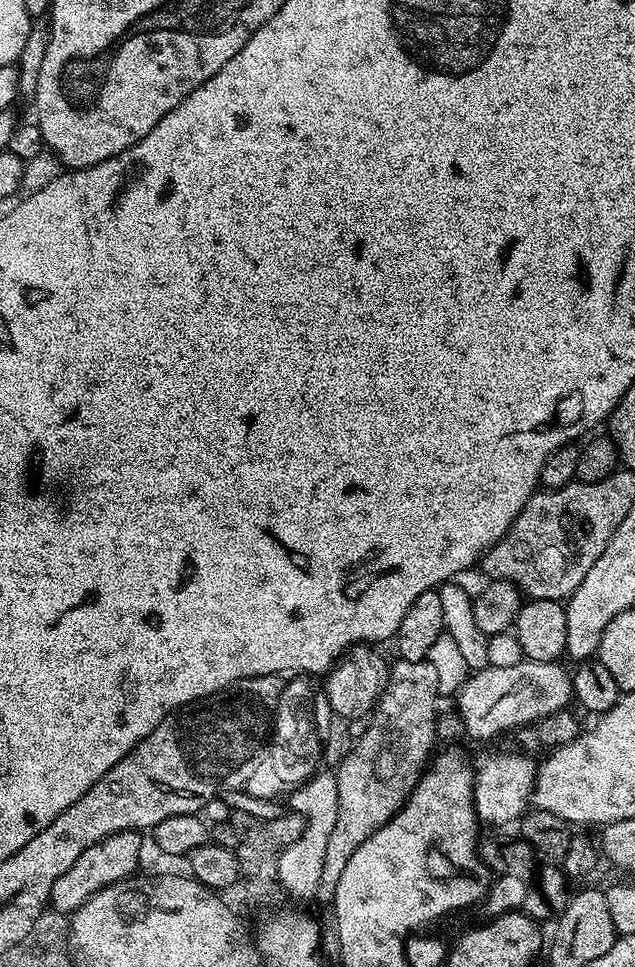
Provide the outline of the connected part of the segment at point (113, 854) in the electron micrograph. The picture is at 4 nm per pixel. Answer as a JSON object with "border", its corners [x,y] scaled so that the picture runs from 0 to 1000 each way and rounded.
{"border":[[[214,858],[181,860],[167,866],[159,873],[135,878],[123,887],[123,891],[117,891],[117,896],[110,896],[110,900],[104,900],[85,912],[80,938],[91,943],[115,945],[154,920],[184,914],[187,910],[213,907],[214,897],[220,893],[220,880],[227,877],[227,869],[220,865],[225,863]]]}

